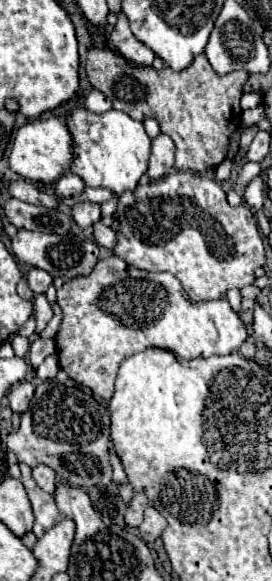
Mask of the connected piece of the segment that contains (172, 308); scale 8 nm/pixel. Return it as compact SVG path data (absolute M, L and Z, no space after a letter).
M117 255L99 259L87 277L77 277L57 289L63 323L55 337L59 367L95 395L111 399L113 383L123 359L149 347L167 349L179 359L227 355L237 351L247 331L231 305L223 299L189 303L177 277L129 267Z

